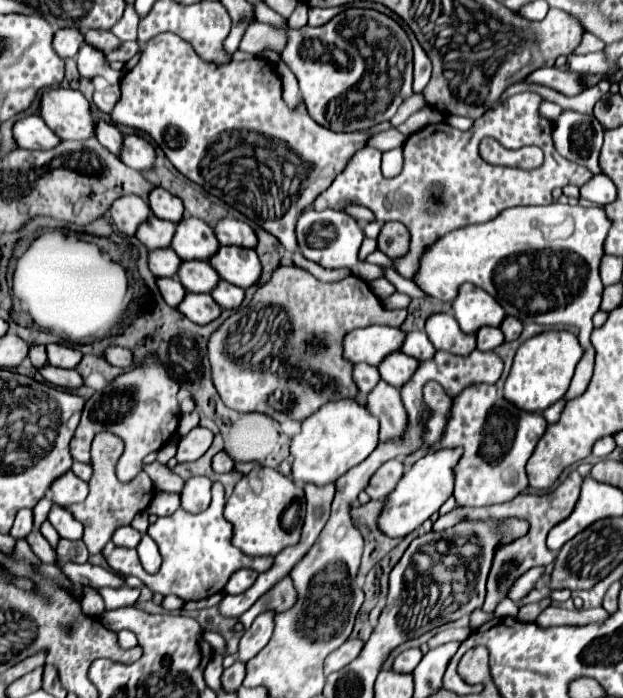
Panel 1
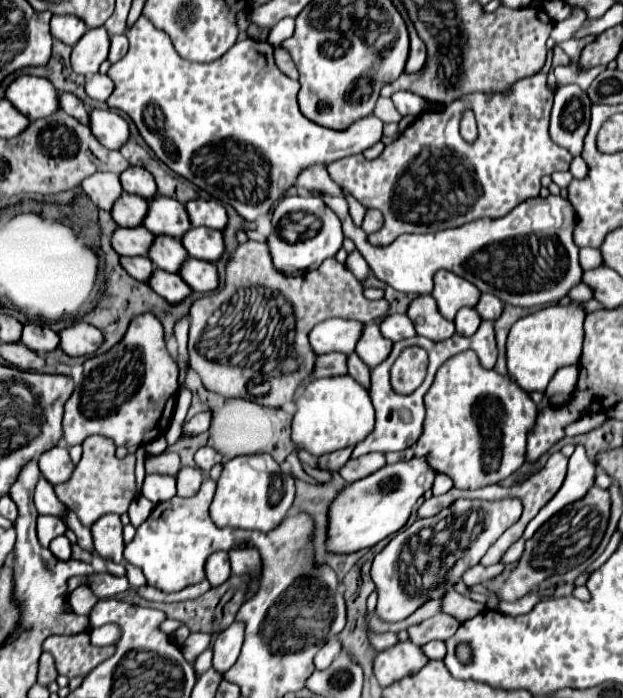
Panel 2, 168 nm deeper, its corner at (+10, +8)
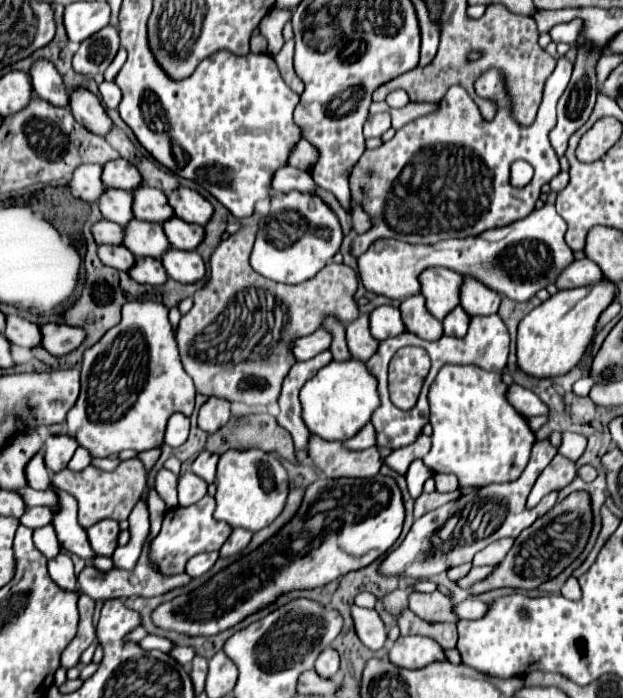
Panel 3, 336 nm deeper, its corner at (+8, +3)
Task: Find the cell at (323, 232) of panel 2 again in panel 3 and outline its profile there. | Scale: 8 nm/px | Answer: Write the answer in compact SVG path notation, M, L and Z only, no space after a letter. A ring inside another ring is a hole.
M300 191L280 193L270 199L270 213L260 221L250 265L266 279L296 285L314 277L338 253L342 237L338 217L322 199Z

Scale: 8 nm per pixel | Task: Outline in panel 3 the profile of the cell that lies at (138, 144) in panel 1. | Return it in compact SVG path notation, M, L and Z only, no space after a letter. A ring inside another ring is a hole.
M76 87L68 91L68 107L80 125L84 125L86 129L98 135L106 135L108 129L112 127L112 121L106 115L100 99L94 93L90 93L88 89Z

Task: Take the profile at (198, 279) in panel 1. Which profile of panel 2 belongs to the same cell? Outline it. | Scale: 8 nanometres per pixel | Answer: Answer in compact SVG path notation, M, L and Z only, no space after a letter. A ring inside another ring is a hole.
M156 236L148 258L154 262L156 268L166 272L180 272L180 264L188 260L188 252L184 252L184 246L180 240L170 236Z

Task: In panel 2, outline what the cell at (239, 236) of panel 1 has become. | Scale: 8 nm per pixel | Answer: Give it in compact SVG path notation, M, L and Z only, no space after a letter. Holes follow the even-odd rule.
M194 200L186 204L188 216L190 216L190 224L194 228L198 226L206 226L206 228L214 228L214 230L224 230L228 224L228 214L224 210L222 204L218 204L216 200Z

